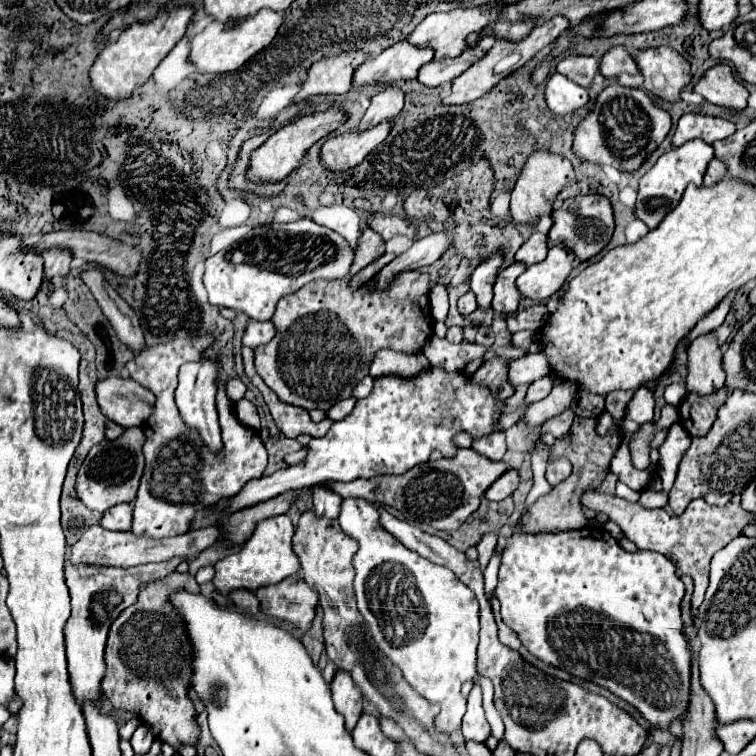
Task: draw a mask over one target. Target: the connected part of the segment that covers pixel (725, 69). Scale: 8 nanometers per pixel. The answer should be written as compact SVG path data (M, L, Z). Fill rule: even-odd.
M721 63L711 67L695 85L695 91L701 93L709 103L729 107L735 111L743 111L747 107L749 91L735 81L729 65Z

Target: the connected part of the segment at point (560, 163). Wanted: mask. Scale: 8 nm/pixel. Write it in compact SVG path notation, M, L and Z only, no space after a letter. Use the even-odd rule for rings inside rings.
M535 151L523 171L521 177L517 179L513 191L511 191L511 217L515 223L519 225L537 225L541 217L549 217L553 211L553 201L557 197L557 193L569 183L573 181L575 173L573 173L573 165L569 163L569 159L549 153L549 151Z

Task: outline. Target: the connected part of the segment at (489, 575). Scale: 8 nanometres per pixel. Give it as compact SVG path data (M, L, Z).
M495 551L487 569L485 569L485 591L487 597L491 597L495 585L497 585L497 571L499 571L499 563L501 563L501 551Z

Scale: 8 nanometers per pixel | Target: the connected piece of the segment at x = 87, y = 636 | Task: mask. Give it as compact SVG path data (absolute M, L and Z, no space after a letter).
M171 559L165 563L147 563L139 567L97 567L97 565L71 565L65 563L65 581L71 593L71 617L65 625L67 663L71 675L71 687L77 703L83 707L85 701L97 701L101 693L101 679L105 675L105 643L111 623L123 609L137 601L139 589L145 583L167 577L177 569L183 559Z

